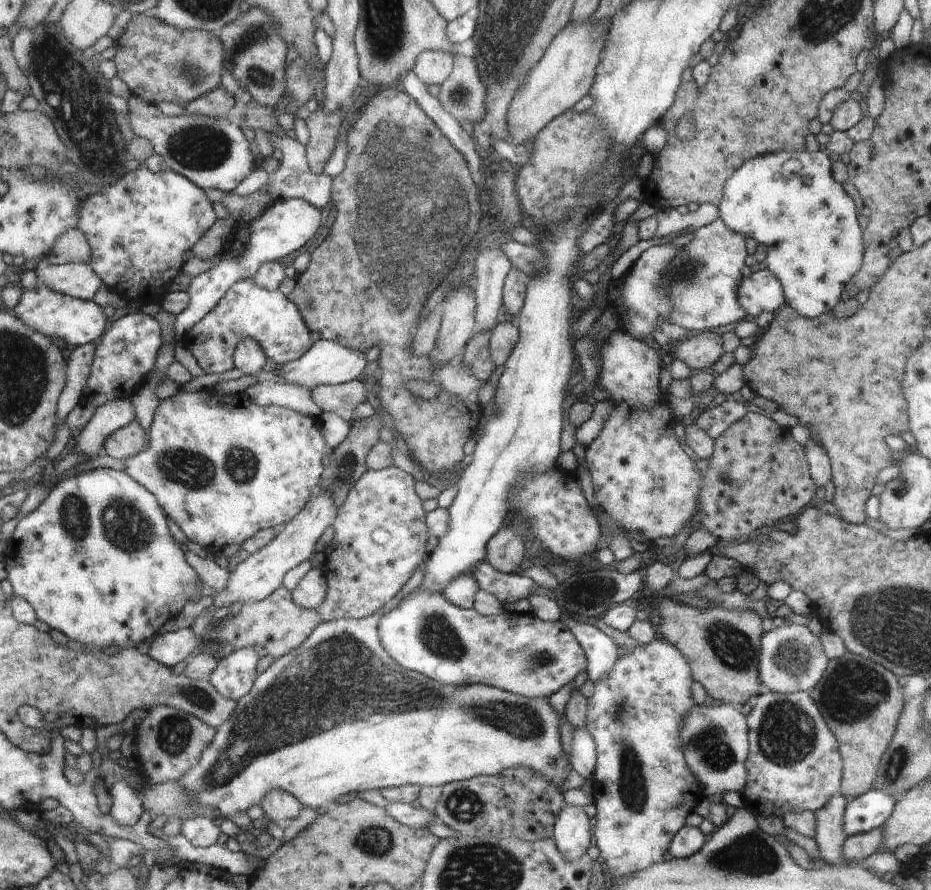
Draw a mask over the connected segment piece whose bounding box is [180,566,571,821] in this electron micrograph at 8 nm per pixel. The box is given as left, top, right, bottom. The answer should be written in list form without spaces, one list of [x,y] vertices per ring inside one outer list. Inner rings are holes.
[[[423,566],[414,572],[410,580],[402,586],[402,590],[392,600],[386,602],[382,608],[368,618],[358,620],[338,619],[320,623],[311,632],[311,635],[303,643],[300,643],[299,647],[294,651],[287,652],[285,658],[275,659],[265,672],[257,674],[252,690],[248,692],[248,696],[244,696],[242,700],[238,701],[239,707],[235,715],[219,729],[215,742],[204,752],[200,764],[180,780],[190,790],[192,800],[206,808],[204,815],[221,821],[228,816],[239,815],[240,813],[246,814],[252,806],[261,806],[263,800],[276,788],[291,792],[296,797],[296,800],[303,804],[303,808],[309,807],[321,812],[328,808],[334,800],[338,800],[338,797],[350,794],[350,792],[381,791],[383,788],[411,784],[417,784],[422,788],[443,786],[454,781],[458,782],[476,776],[498,774],[500,771],[506,770],[506,768],[520,766],[530,768],[532,772],[540,772],[542,776],[552,780],[552,784],[556,784],[556,787],[559,787],[566,780],[566,771],[571,770],[571,767],[564,753],[564,748],[562,748],[562,742],[560,742],[562,740],[560,738],[562,716],[550,706],[547,698],[518,696],[516,693],[500,690],[482,683],[470,684],[464,682],[460,686],[440,684],[439,681],[432,680],[431,677],[424,676],[423,673],[404,669],[391,657],[391,653],[383,647],[382,638],[379,636],[380,616],[395,608],[407,594],[413,592],[422,582],[422,578],[424,578]]]

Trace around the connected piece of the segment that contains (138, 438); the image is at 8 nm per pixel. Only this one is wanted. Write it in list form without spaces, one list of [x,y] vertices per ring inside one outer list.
[[[138,418],[117,430],[106,442],[105,452],[118,460],[127,461],[148,448],[148,430]]]

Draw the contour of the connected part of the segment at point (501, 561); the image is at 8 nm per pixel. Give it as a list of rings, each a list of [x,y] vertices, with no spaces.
[[[504,525],[498,534],[490,540],[487,547],[486,562],[504,574],[517,574],[523,563],[526,548],[524,541],[514,534],[511,525]]]

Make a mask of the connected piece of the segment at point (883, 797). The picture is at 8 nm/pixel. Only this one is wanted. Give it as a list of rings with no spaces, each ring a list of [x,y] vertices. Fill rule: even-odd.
[[[877,788],[849,801],[842,820],[842,830],[849,836],[875,831],[894,814],[897,798]]]

